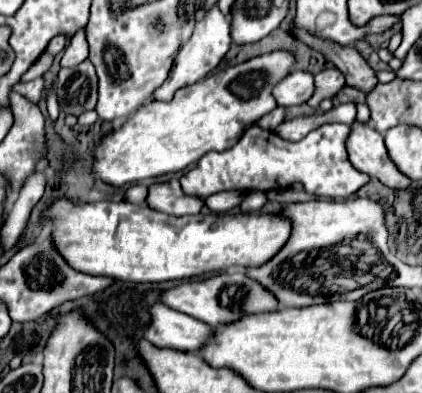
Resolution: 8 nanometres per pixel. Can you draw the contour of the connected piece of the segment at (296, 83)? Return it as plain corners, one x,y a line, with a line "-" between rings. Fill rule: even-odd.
292,70
288,78
280,80
278,86
274,86
274,98
278,106
296,106
302,102
308,102
308,98
314,92
314,76
310,72
298,72

